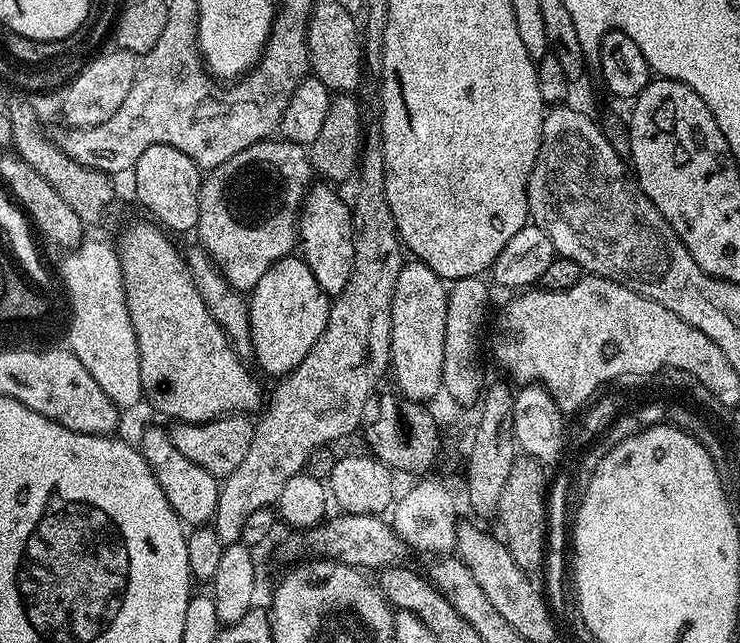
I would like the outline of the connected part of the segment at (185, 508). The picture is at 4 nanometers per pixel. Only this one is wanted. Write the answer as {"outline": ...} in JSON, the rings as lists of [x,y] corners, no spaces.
{"outline":[[[148,428],[140,436],[138,447],[154,478],[158,478],[158,486],[162,486],[162,494],[166,494],[166,502],[174,510],[176,517],[188,526],[204,526],[216,515],[220,484],[217,477],[212,476],[202,466],[194,466],[190,458],[185,458],[174,446],[171,435],[160,428]]]}

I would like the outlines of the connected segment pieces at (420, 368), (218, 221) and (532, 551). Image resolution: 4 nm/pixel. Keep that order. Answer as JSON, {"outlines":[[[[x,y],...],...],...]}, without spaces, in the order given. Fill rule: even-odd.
{"outlines":[[[[409,259],[398,274],[392,299],[390,376],[396,379],[399,395],[405,400],[429,402],[441,395],[448,291],[445,281],[418,259]]],[[[283,138],[260,140],[254,146],[246,146],[242,154],[234,154],[230,162],[211,169],[200,181],[200,209],[195,235],[200,235],[199,247],[207,252],[216,269],[238,291],[248,294],[283,256],[293,255],[298,248],[300,231],[300,210],[304,207],[304,197],[314,180],[314,169],[309,149]]],[[[520,462],[513,467],[508,485],[504,487],[498,498],[496,516],[498,521],[500,520],[501,530],[504,531],[502,539],[504,545],[510,550],[510,558],[514,558],[514,562],[518,562],[518,566],[525,572],[532,574],[535,573],[535,568],[539,564],[543,565],[546,560],[548,510],[546,507],[546,482],[544,486],[545,469],[533,466],[531,463],[528,464]]]]}

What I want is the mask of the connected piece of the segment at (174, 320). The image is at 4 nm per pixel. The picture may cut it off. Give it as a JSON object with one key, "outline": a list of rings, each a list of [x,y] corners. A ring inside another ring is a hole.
{"outline":[[[147,223],[130,225],[118,243],[146,400],[169,416],[169,421],[182,424],[205,424],[223,416],[255,413],[265,403],[266,392],[260,389],[222,326],[206,310],[185,253],[176,249],[175,239],[163,227]]]}

